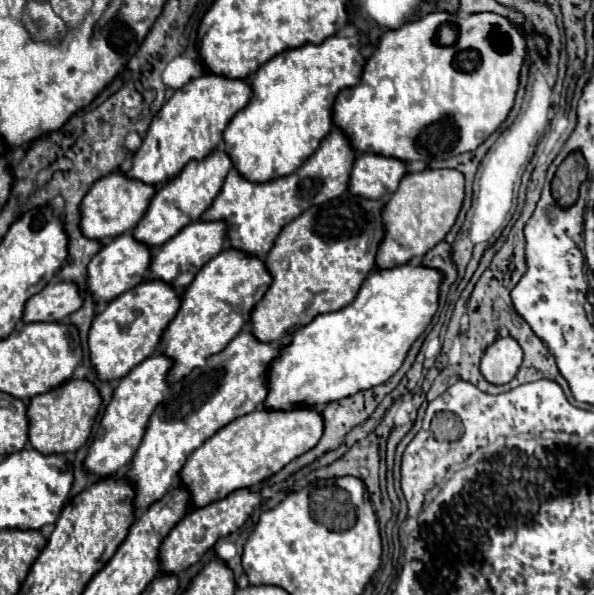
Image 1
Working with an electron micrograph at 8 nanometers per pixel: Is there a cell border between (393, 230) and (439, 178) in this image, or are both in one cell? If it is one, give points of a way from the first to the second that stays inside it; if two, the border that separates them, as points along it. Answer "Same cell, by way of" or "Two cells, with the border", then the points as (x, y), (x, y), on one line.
Same cell, by way of (411, 198)

